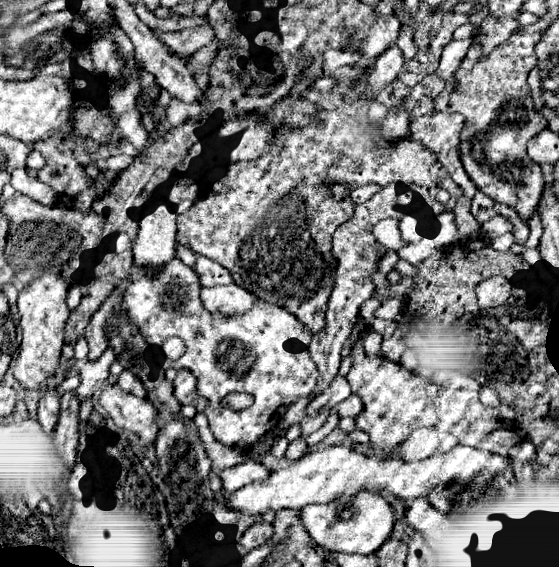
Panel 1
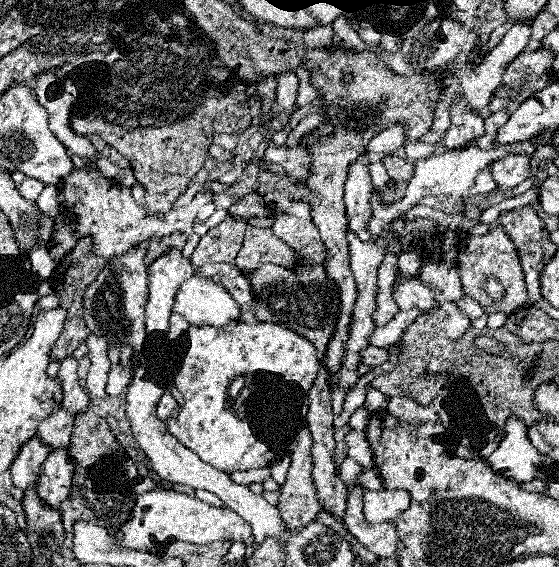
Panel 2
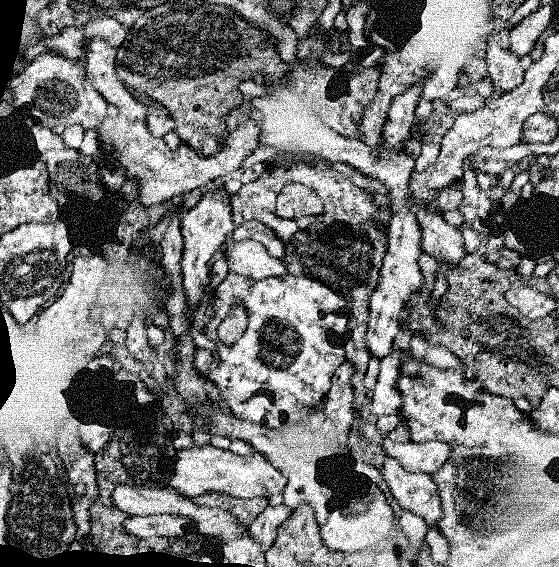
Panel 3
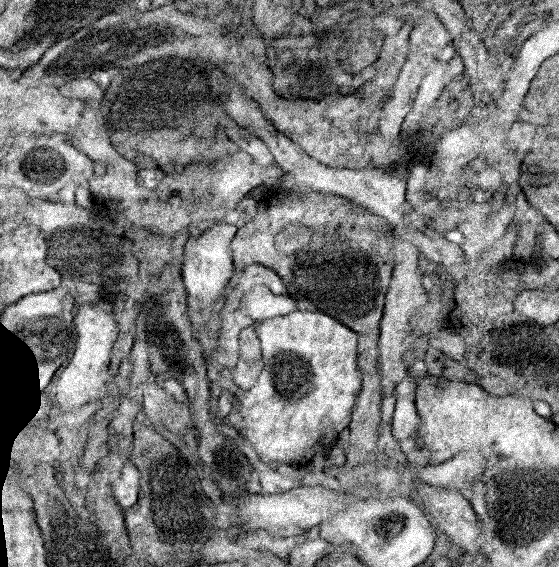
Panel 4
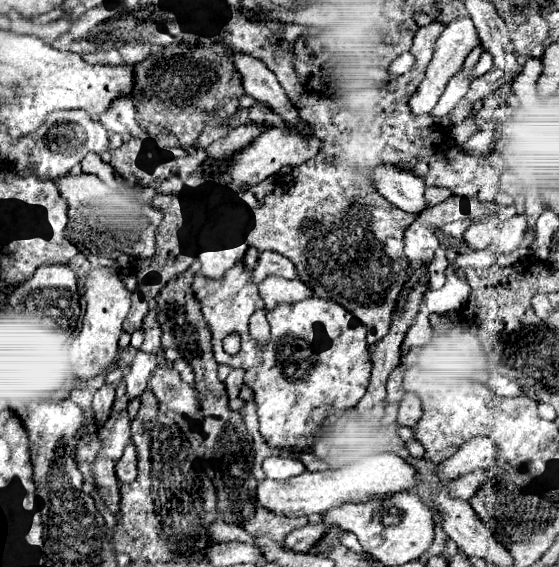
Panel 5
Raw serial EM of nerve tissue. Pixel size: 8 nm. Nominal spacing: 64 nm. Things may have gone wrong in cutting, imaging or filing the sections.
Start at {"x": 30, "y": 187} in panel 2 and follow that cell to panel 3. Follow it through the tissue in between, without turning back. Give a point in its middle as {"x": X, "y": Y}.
{"x": 72, "y": 136}

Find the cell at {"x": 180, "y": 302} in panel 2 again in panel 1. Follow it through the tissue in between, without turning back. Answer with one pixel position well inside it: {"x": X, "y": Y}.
{"x": 230, "y": 299}

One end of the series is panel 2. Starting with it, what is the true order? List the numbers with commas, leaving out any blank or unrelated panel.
2, 3, 4, 5, 1

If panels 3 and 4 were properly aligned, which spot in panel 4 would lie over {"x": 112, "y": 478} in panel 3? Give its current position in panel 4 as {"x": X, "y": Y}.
{"x": 145, "y": 535}

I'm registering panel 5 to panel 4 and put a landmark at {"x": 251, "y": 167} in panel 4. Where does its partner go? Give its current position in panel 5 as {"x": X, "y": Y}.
{"x": 272, "y": 152}

